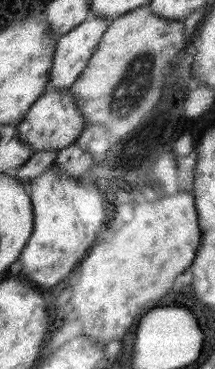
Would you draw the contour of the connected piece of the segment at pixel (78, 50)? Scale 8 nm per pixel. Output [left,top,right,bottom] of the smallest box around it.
[48,16,108,91]

